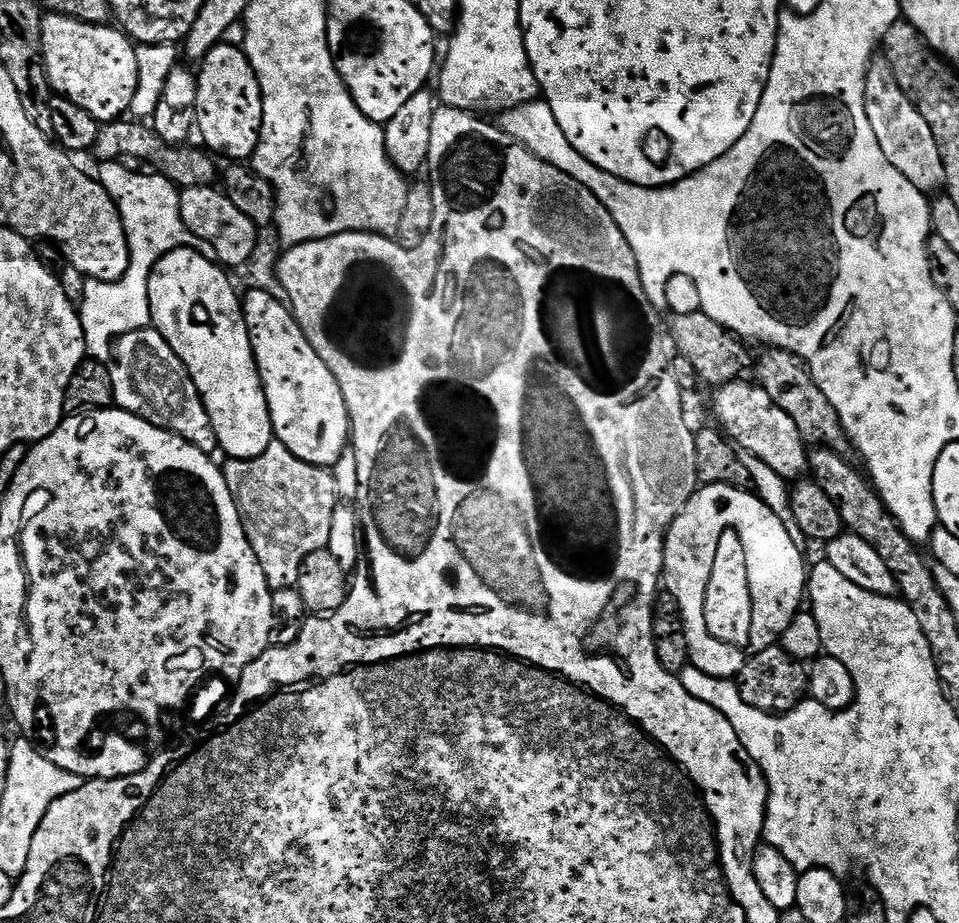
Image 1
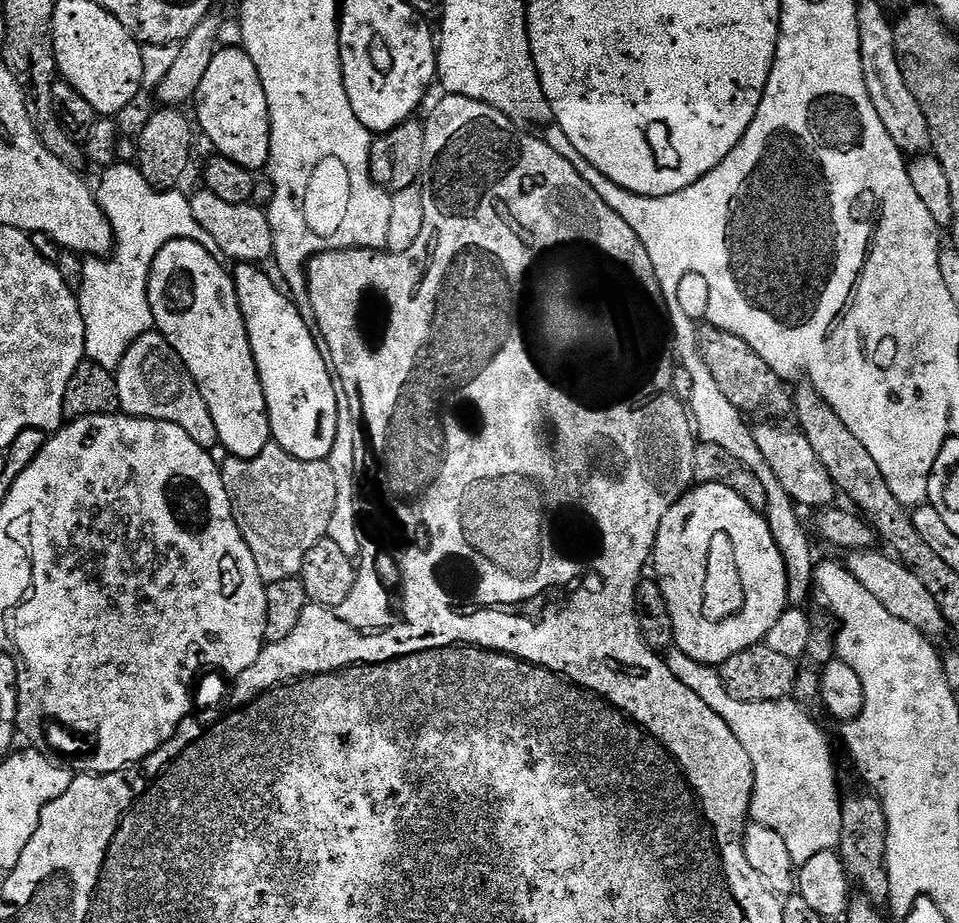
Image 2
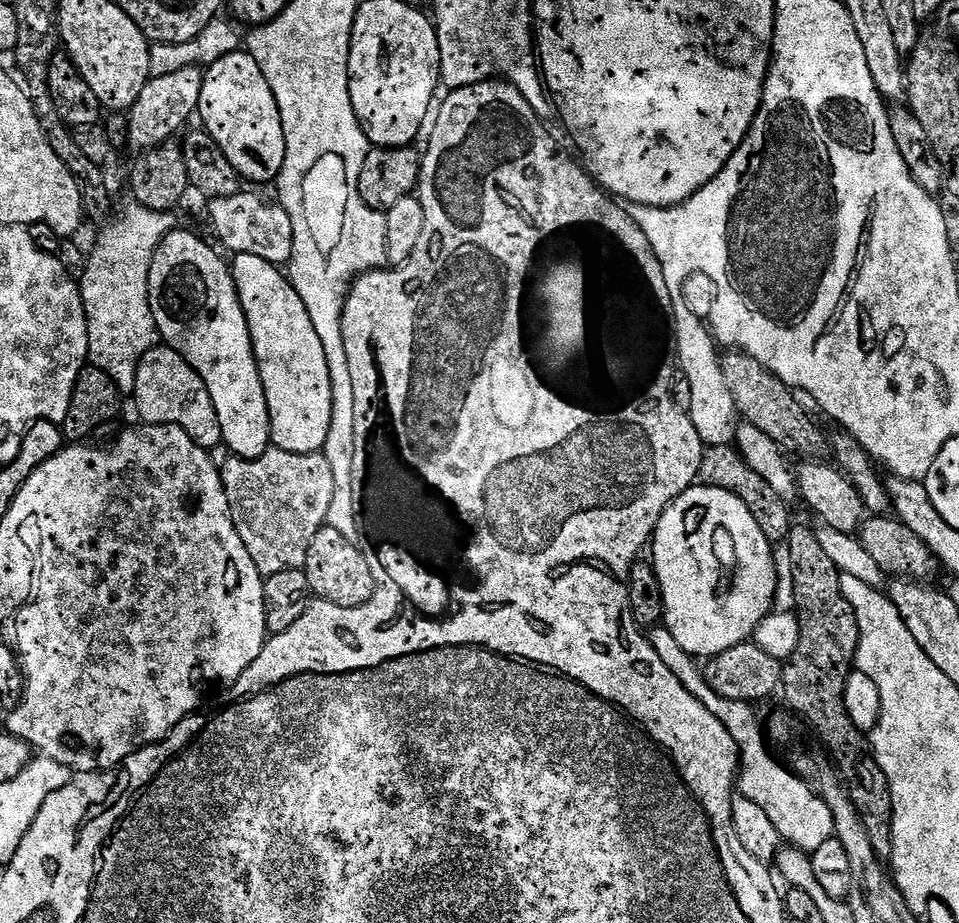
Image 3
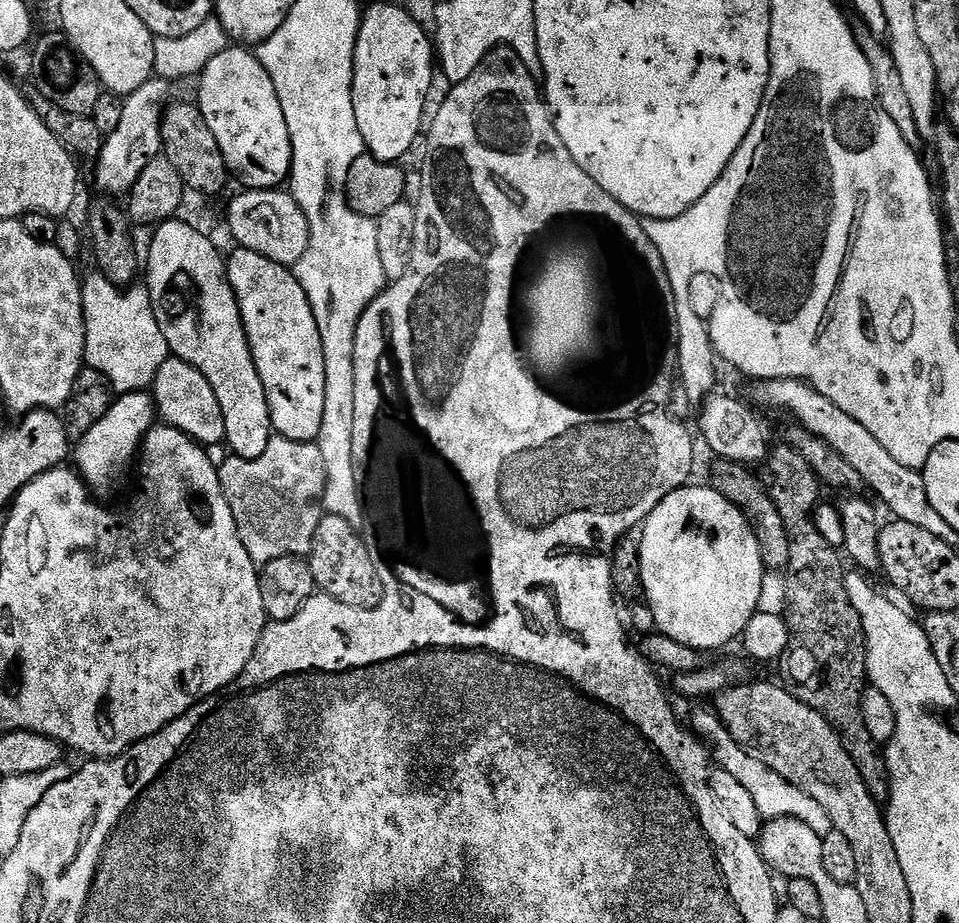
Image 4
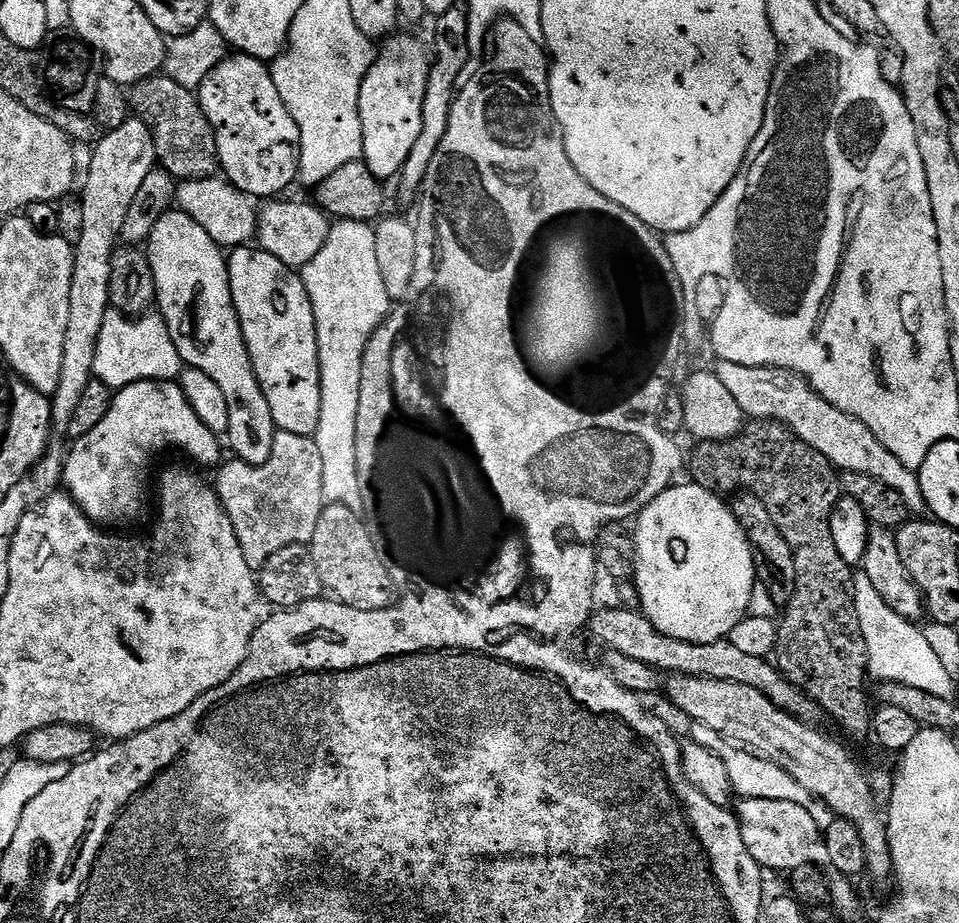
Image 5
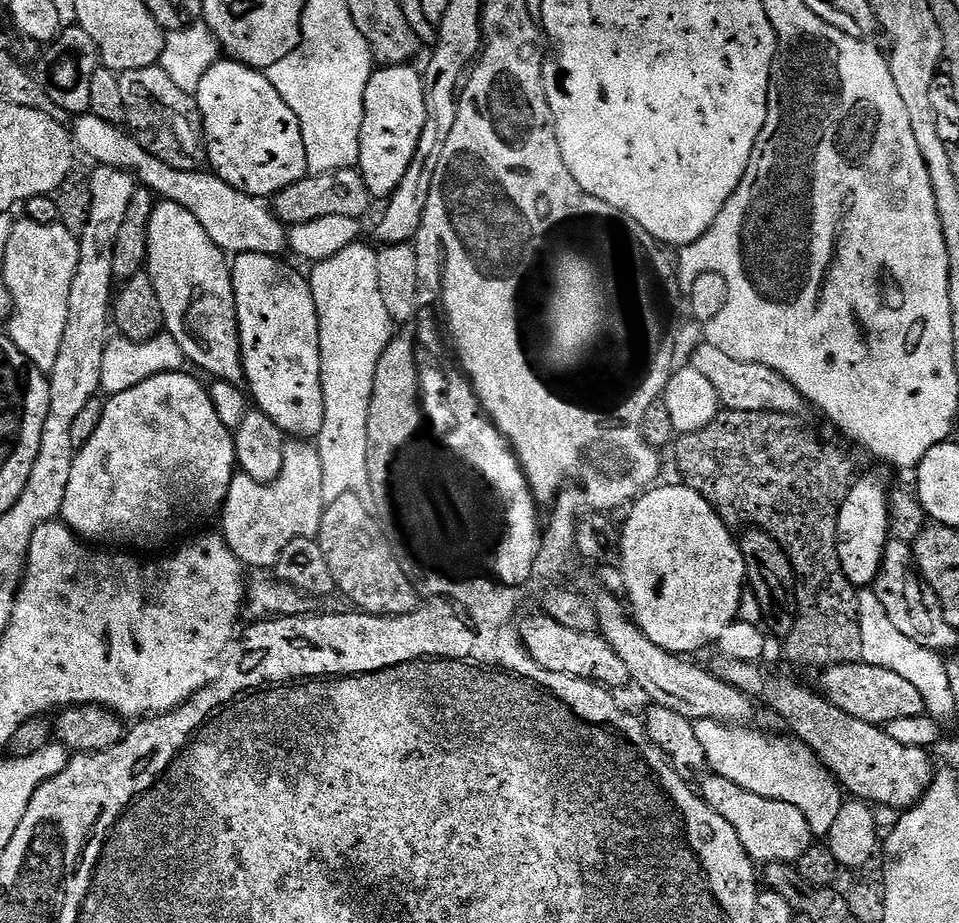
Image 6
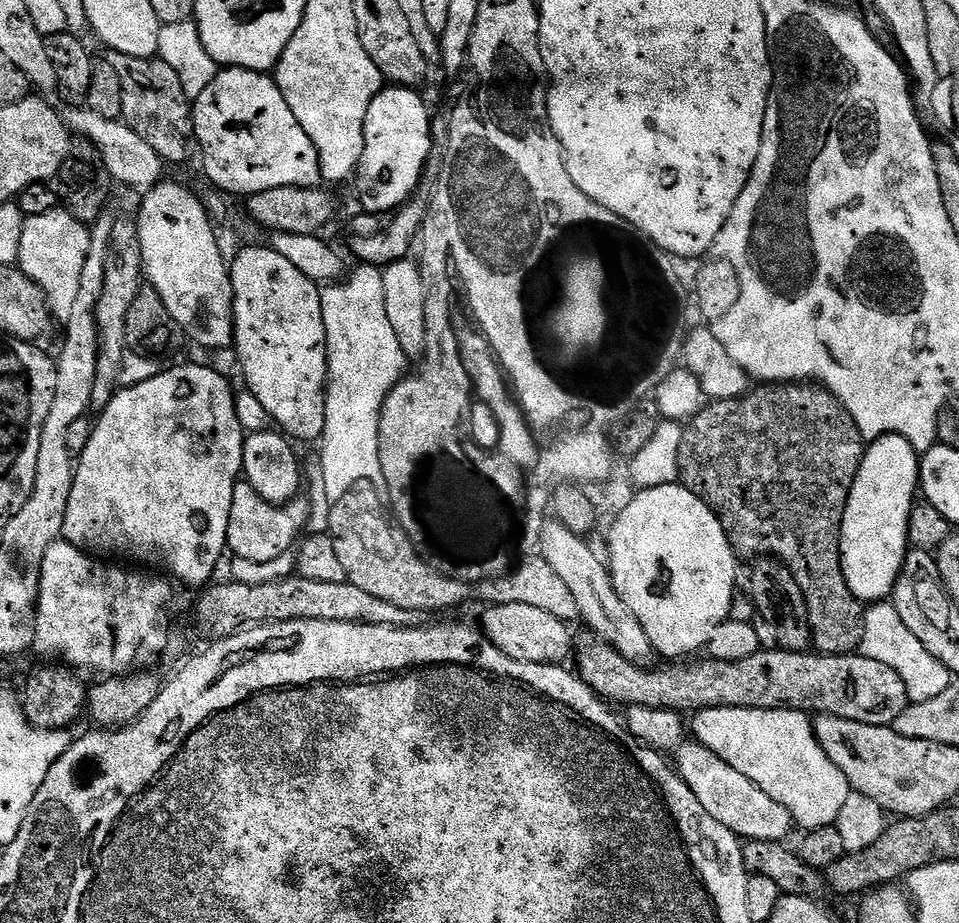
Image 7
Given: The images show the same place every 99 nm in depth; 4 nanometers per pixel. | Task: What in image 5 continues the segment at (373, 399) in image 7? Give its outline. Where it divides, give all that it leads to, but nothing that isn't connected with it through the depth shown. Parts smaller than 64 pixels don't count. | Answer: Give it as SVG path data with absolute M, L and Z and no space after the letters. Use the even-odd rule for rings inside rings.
M336 220L332 233L326 238L326 246L314 254L314 258L302 269L306 294L314 310L314 326L320 355L320 389L322 410L315 434L315 442L322 453L322 494L325 504L341 504L350 510L363 513L362 486L358 486L355 431L359 410L359 384L362 382L364 352L377 327L387 318L390 301L382 273L378 271L378 257L374 251L375 227L353 220Z

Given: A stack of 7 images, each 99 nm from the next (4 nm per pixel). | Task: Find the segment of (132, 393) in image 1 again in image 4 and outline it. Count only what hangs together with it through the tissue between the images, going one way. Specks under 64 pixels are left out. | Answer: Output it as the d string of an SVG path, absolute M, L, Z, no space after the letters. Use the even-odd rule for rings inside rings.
M169 358L158 370L150 392L155 399L161 421L191 436L201 446L225 443L226 422L222 418L222 406L218 406L218 397L214 395L210 382L206 382L206 378L202 378L202 374L194 370L194 366Z

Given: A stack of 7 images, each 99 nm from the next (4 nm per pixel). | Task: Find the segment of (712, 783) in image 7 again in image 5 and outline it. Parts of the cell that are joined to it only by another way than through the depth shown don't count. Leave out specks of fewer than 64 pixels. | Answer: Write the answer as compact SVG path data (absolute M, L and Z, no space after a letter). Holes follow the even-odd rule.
M766 798L741 799L739 803L735 805L734 812L740 822L742 842L746 842L746 850L750 850L761 869L773 868L776 872L791 874L798 866L830 865L830 850L826 850L824 832L818 822L814 822L814 818L802 810L802 806Z

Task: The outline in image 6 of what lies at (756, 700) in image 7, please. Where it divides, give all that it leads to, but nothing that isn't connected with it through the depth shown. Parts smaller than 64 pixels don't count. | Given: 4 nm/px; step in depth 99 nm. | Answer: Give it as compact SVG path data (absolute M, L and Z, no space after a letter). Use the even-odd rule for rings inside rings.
M857 662L825 668L819 676L818 688L824 699L838 706L838 710L846 710L846 714L854 714L854 718L862 718L862 722L887 726L898 718L925 715L922 694L918 686L902 678L900 672L886 670L882 666L874 666L867 662Z

